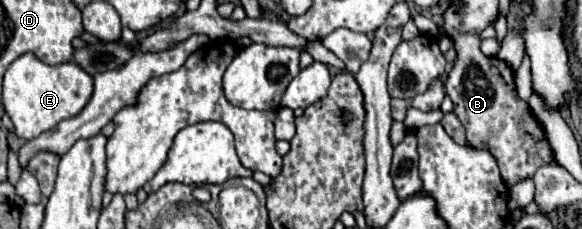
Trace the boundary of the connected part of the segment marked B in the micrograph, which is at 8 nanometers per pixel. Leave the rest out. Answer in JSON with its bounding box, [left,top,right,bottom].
[445,32,551,186]

